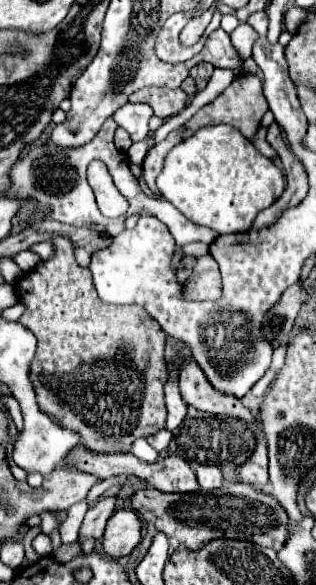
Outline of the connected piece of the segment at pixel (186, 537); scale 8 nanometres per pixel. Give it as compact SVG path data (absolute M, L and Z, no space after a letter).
M227 483L221 489L209 493L161 493L157 489L139 489L133 497L133 509L143 517L143 521L153 523L167 537L177 539L187 549L199 549L205 541L213 539L247 539L259 543L261 547L271 547L275 551L283 549L289 539L289 517L275 497L257 491L251 485Z

